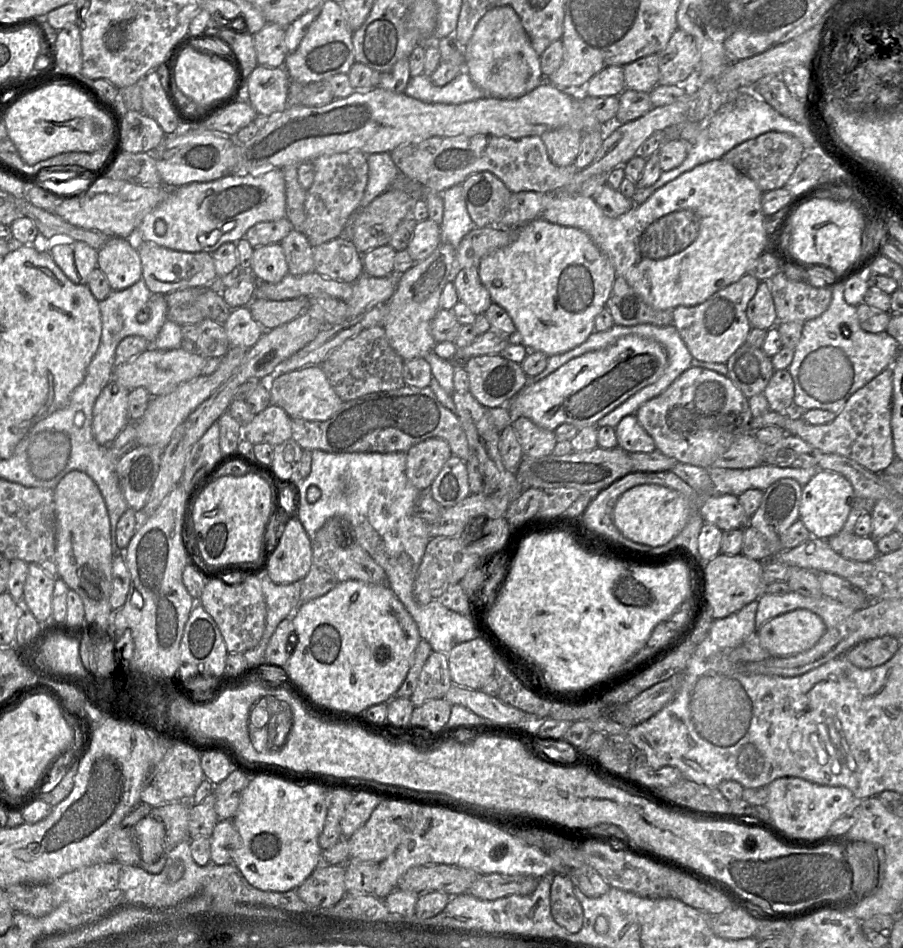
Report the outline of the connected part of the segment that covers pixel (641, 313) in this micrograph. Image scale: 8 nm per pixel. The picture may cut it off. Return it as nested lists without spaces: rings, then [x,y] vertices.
[[[616,276],[605,306],[617,325],[634,326],[648,323],[655,326],[668,326],[673,324],[672,310],[652,309],[620,276]]]

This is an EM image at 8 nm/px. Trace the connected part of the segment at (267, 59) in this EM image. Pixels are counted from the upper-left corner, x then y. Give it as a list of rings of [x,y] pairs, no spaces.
[[[267,23],[253,38],[258,65],[284,66],[287,56],[285,27]]]

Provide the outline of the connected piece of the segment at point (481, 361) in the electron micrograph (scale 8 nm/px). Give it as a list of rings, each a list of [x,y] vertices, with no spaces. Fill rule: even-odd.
[[[500,354],[474,356],[458,363],[463,363],[468,373],[469,392],[486,408],[508,404],[529,382],[521,364]]]

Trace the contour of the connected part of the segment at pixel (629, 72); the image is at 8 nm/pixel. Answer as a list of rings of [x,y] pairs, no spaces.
[[[656,54],[642,57],[623,68],[627,89],[650,92],[659,84],[658,56]]]

